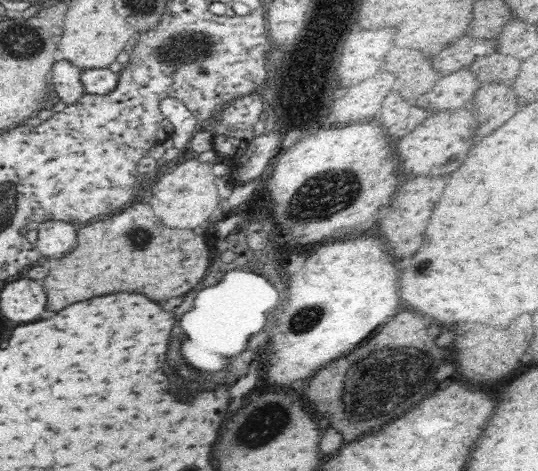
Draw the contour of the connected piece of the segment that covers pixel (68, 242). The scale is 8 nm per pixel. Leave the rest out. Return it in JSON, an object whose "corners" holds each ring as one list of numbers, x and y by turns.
{"corners":[[46,221,35,226,36,248,42,252,45,260,56,260,66,257,78,246,79,227,65,221]]}

